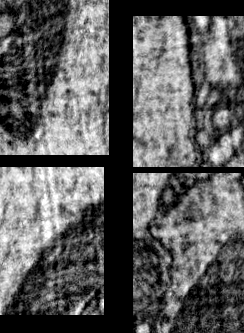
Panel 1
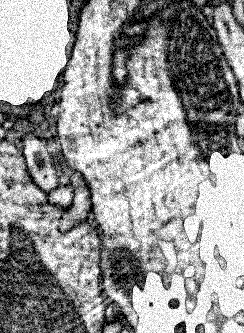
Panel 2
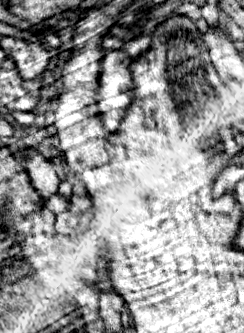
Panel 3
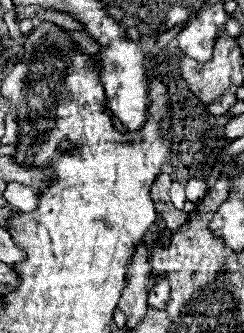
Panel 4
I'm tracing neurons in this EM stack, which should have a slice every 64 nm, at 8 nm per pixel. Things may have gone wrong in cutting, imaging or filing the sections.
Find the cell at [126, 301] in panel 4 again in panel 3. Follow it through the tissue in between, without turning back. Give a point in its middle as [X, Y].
[110, 304]

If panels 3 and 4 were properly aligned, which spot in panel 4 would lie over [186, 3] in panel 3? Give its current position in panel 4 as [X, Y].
[42, 0]

